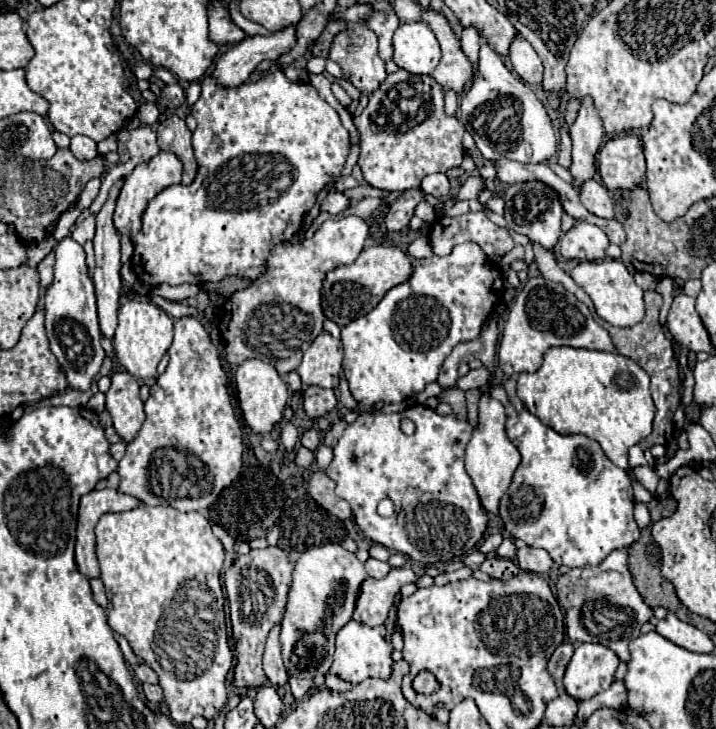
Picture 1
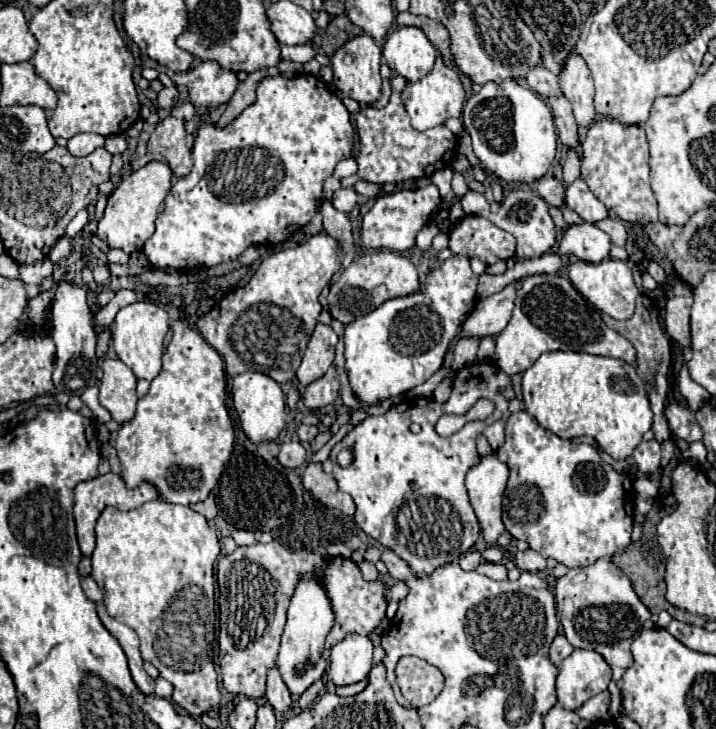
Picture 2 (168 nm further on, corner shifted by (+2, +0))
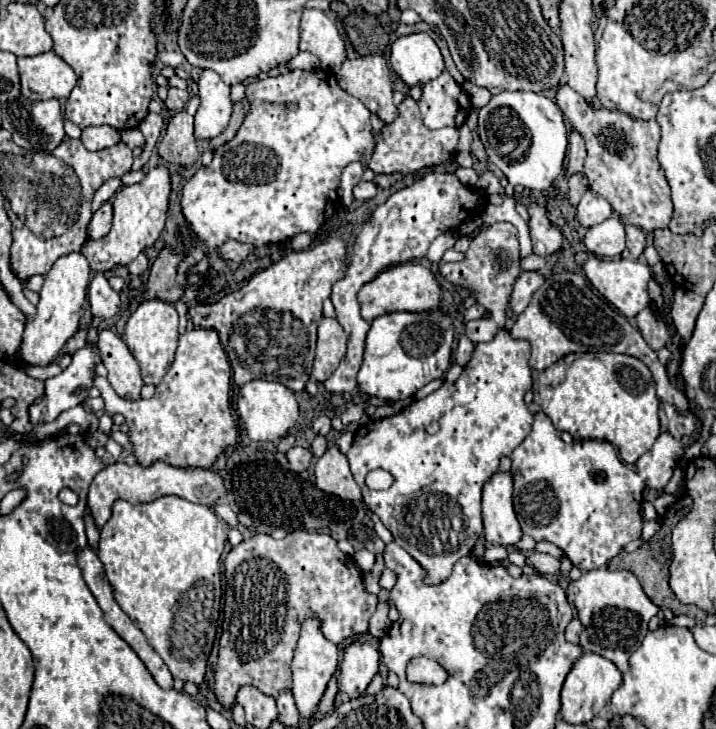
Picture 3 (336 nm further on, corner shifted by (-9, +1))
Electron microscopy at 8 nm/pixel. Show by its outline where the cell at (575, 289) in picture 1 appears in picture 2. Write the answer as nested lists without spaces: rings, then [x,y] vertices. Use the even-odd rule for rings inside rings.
[[[639,295],[637,299],[637,309],[635,309],[635,315],[627,321],[617,321],[605,313],[601,313],[603,321],[615,329],[617,333],[621,333],[623,337],[627,337],[635,349],[637,349],[637,373],[643,381],[651,381],[651,391],[649,391],[649,401],[651,401],[651,411],[653,411],[653,433],[655,433],[655,439],[659,443],[671,439],[671,431],[669,431],[669,425],[665,421],[665,399],[667,399],[668,392],[670,390],[670,384],[668,383],[669,363],[671,363],[671,341],[667,338],[668,335],[661,325],[659,325],[659,315],[657,315],[657,307],[653,303],[653,299],[649,299],[647,295]]]

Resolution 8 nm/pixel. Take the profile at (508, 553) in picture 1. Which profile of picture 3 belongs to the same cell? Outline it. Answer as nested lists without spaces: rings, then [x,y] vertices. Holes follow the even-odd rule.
[[[488,546],[486,548],[486,552],[484,552],[484,560],[488,562],[488,564],[496,564],[496,562],[502,562],[502,560],[506,560],[508,558],[508,548],[504,548],[504,546]]]

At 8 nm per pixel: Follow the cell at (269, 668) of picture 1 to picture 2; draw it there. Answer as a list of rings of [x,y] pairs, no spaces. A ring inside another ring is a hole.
[[[271,669],[269,677],[267,677],[267,693],[265,693],[267,703],[275,709],[275,711],[285,711],[291,705],[291,693],[289,689],[285,689],[285,683],[279,675],[279,669]]]

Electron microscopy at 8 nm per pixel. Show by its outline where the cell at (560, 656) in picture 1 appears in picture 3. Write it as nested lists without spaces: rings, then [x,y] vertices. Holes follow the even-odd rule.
[[[574,618],[570,624],[568,624],[568,628],[566,628],[566,640],[568,642],[572,642],[572,644],[578,644],[578,638],[580,638],[580,632],[582,632],[582,624],[580,624],[580,620],[578,618]]]

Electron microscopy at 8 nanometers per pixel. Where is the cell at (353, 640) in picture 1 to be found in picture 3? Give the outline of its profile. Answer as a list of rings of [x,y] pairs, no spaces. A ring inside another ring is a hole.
[[[352,642],[340,664],[340,686],[350,698],[358,698],[378,674],[380,652],[370,642]]]

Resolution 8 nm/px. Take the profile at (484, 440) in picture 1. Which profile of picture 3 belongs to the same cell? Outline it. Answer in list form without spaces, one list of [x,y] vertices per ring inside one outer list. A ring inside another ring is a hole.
[[[494,472],[482,490],[484,538],[490,544],[512,546],[520,540],[522,530],[512,504],[512,472]]]

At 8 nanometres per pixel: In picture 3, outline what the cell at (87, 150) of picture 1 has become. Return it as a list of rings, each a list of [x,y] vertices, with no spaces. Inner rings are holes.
[[[90,126],[90,128],[82,130],[82,144],[90,152],[110,148],[118,142],[120,142],[120,132],[114,130],[112,126]]]

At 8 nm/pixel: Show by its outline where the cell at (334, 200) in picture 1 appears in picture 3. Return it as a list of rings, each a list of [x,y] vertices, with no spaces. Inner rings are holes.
[[[358,182],[356,188],[354,188],[354,200],[366,202],[366,200],[374,198],[376,192],[378,192],[378,188],[376,188],[374,182]]]

